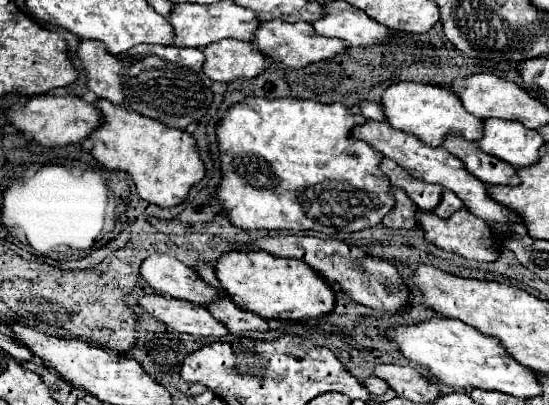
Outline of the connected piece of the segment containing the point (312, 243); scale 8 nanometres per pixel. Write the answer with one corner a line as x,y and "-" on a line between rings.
271,236
271,238
259,238
255,242
247,244
247,250
265,250
273,256
281,258
297,258
311,268
315,268
327,282
339,284
345,292
351,294
351,298
359,304
371,306
379,312
397,312
407,304
407,286
401,282
401,276
397,268
385,260
373,258
365,254
359,248
347,246
341,240
321,240
315,236

